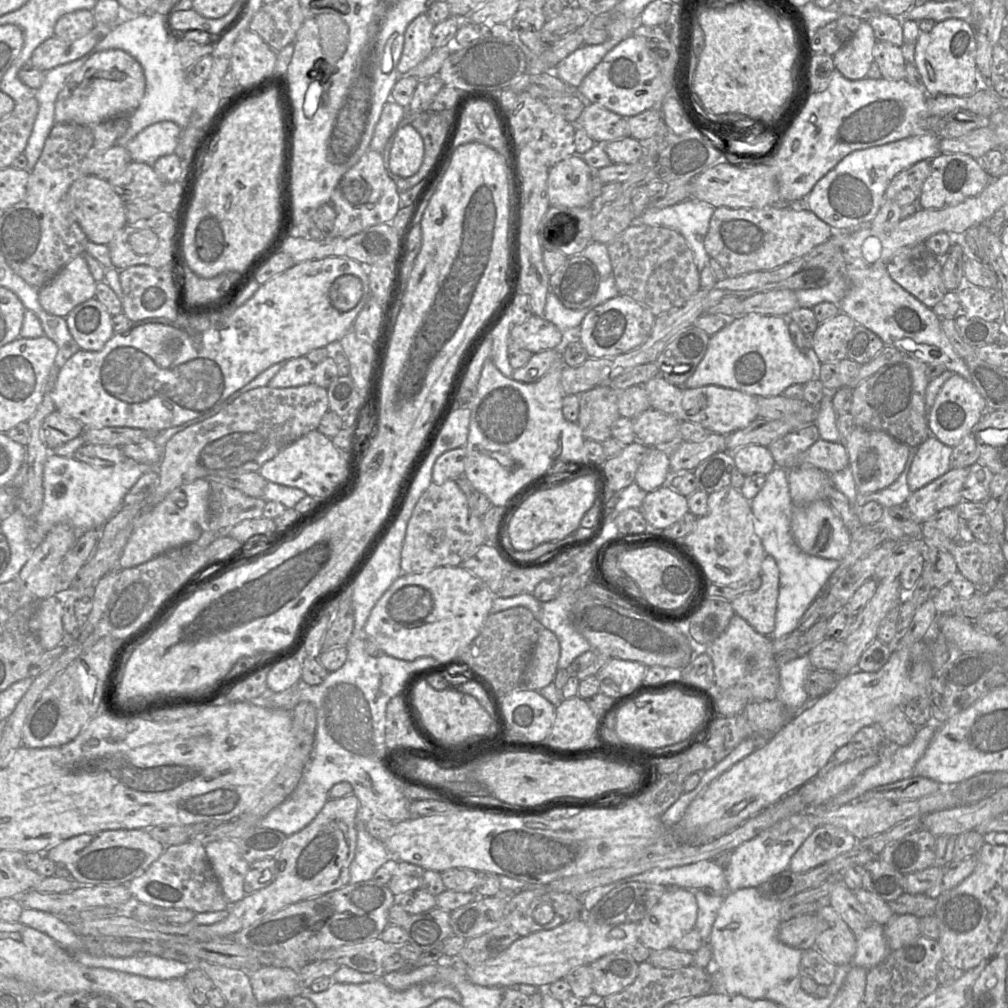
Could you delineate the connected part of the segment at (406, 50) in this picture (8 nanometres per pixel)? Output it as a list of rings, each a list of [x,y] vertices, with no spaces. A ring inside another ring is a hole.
[[[426,13],[416,17],[408,25],[404,34],[402,54],[397,66],[400,76],[407,74],[425,61],[435,50],[431,41],[434,26]]]

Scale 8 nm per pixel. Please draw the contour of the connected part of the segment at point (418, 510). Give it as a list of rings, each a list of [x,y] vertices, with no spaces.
[[[465,477],[448,480],[442,485],[432,483],[420,497],[408,522],[401,554],[403,574],[421,573],[437,567],[457,567],[472,557],[487,542],[482,516],[492,507],[488,497],[475,489]]]

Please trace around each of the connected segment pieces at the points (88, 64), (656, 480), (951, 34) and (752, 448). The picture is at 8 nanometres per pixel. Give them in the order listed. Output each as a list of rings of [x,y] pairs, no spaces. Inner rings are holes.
[[[119,49],[96,53],[68,78],[59,92],[54,109],[55,122],[92,125],[129,115],[139,106],[145,86],[144,71],[131,55]]]
[[[653,447],[640,464],[635,475],[635,483],[645,492],[652,492],[663,486],[669,471],[668,452],[662,448]]]
[[[946,19],[929,32],[922,31],[915,42],[914,64],[928,96],[967,96],[979,89],[976,66],[976,36],[970,21]]]
[[[749,444],[730,453],[734,466],[745,476],[755,473],[767,475],[776,467],[775,460],[766,446]]]

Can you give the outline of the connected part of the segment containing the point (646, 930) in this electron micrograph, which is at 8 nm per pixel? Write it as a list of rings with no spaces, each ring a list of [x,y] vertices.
[[[668,887],[659,901],[639,921],[639,941],[651,951],[672,948],[684,934],[695,929],[697,913],[698,906],[693,890]]]

